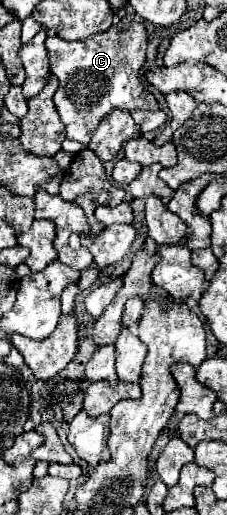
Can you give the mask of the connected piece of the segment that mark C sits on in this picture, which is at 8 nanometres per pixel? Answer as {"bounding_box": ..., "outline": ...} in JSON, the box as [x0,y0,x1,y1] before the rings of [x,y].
{"bounding_box":[46,20,158,146],"outline":[[[116,20],[106,32],[88,40],[68,42],[58,36],[46,40],[50,70],[58,76],[60,86],[54,94],[54,104],[66,126],[66,138],[88,146],[98,122],[110,114],[110,110],[158,110],[154,94],[146,88],[140,68],[146,62],[146,26],[138,20]]]}

